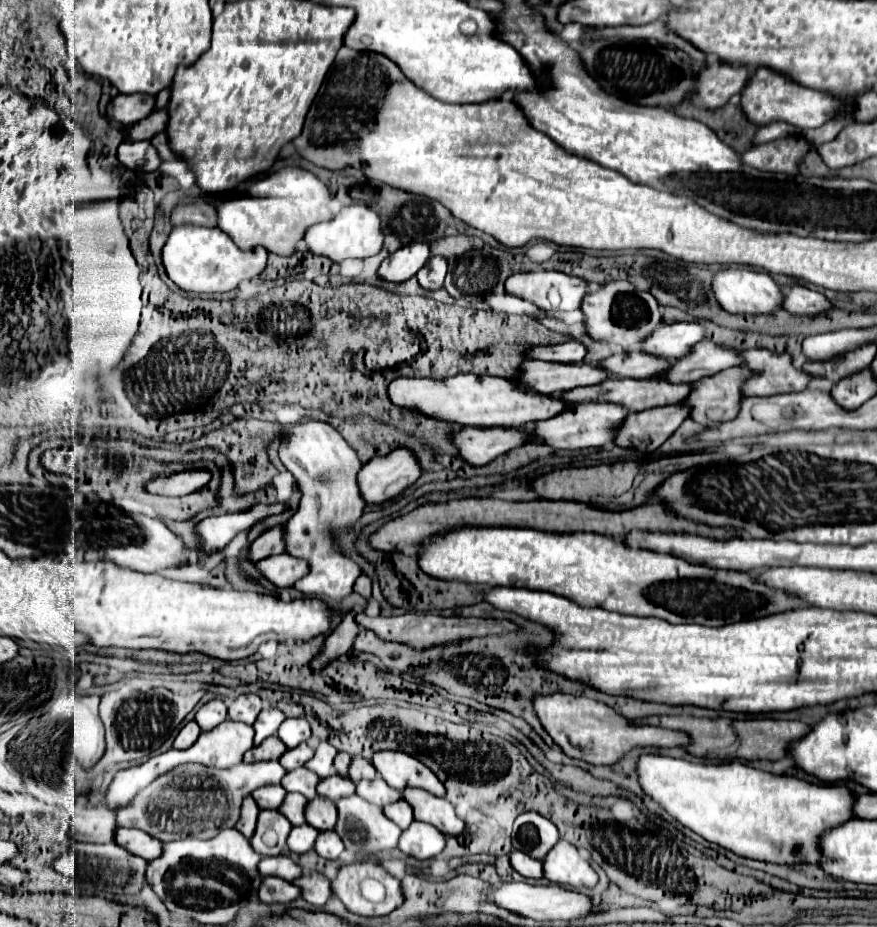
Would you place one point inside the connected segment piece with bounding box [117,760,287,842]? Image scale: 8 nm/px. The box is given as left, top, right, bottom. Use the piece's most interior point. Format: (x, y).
(192, 798)

